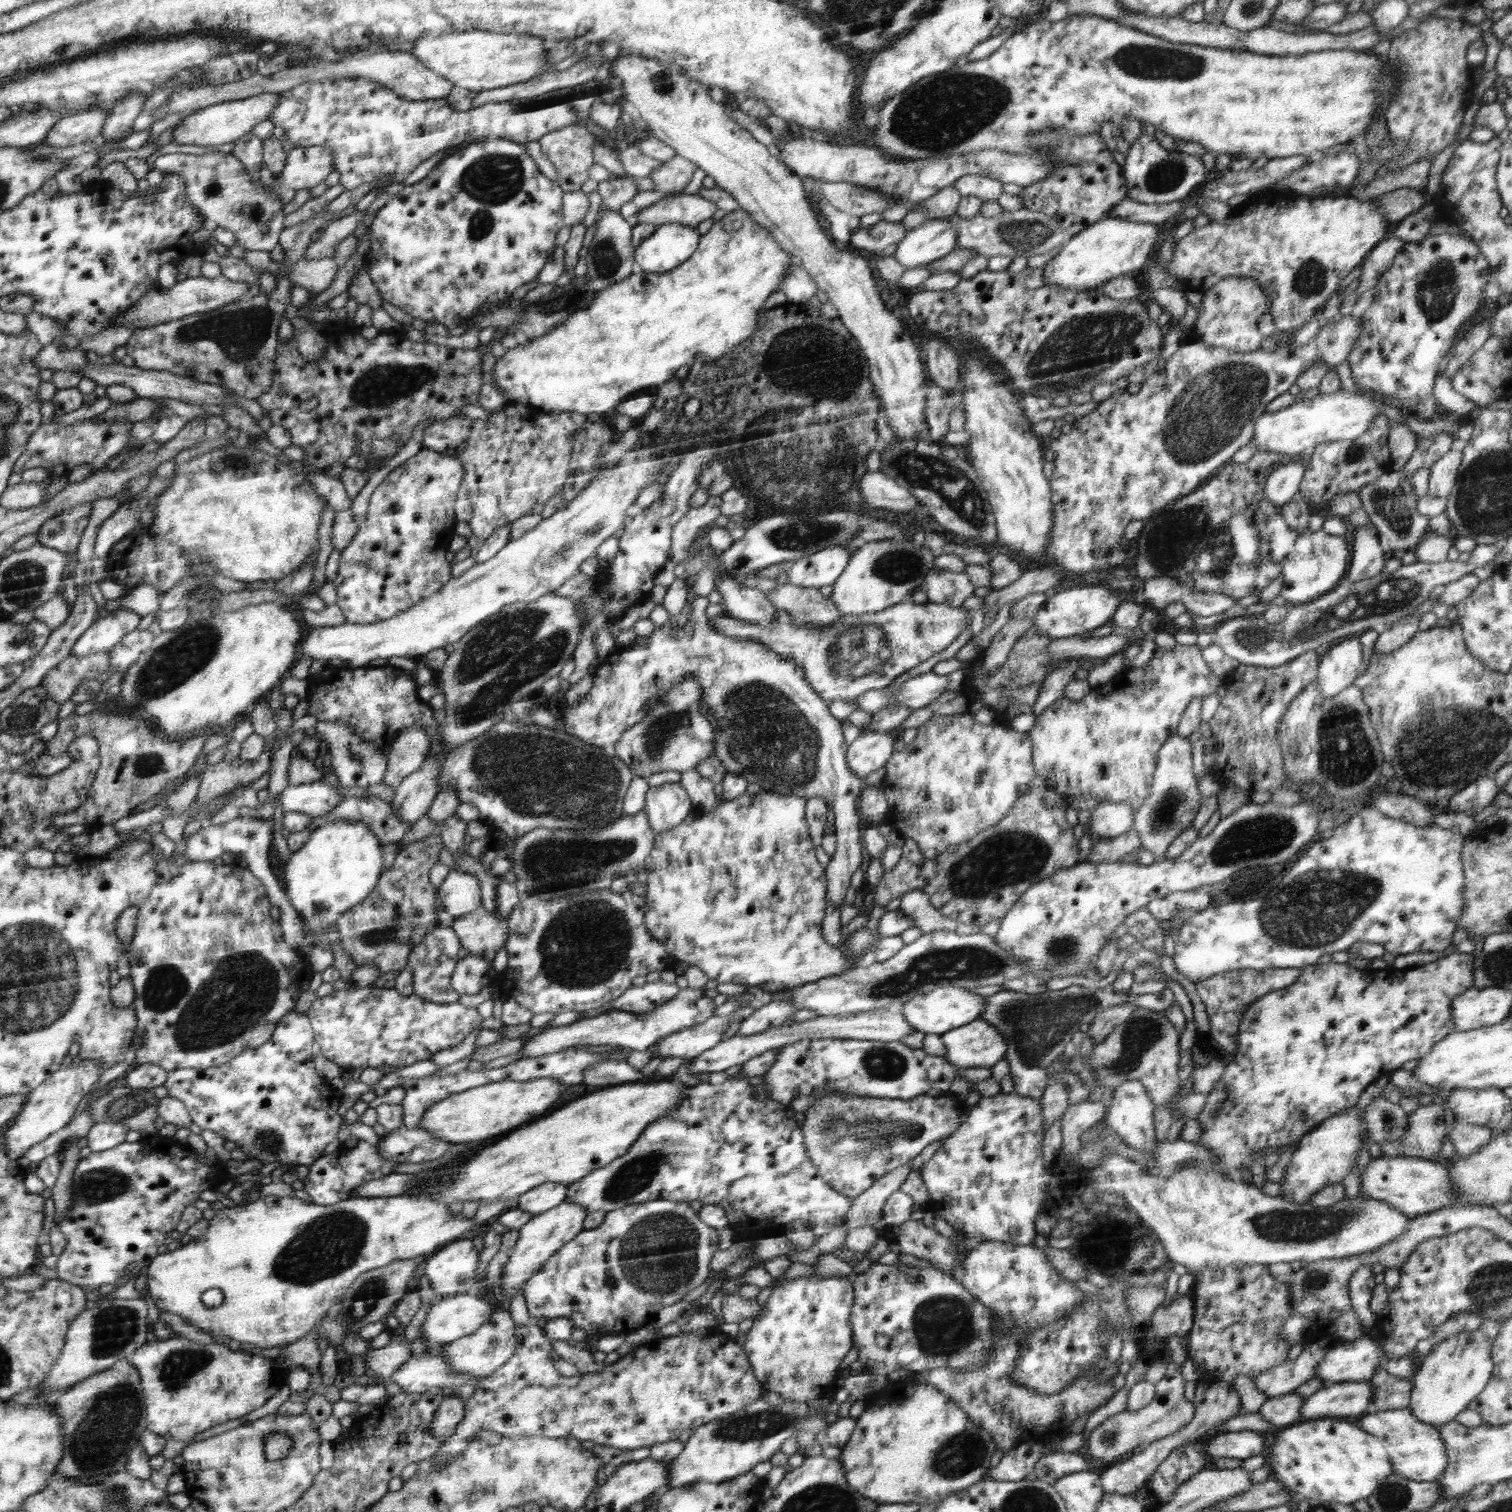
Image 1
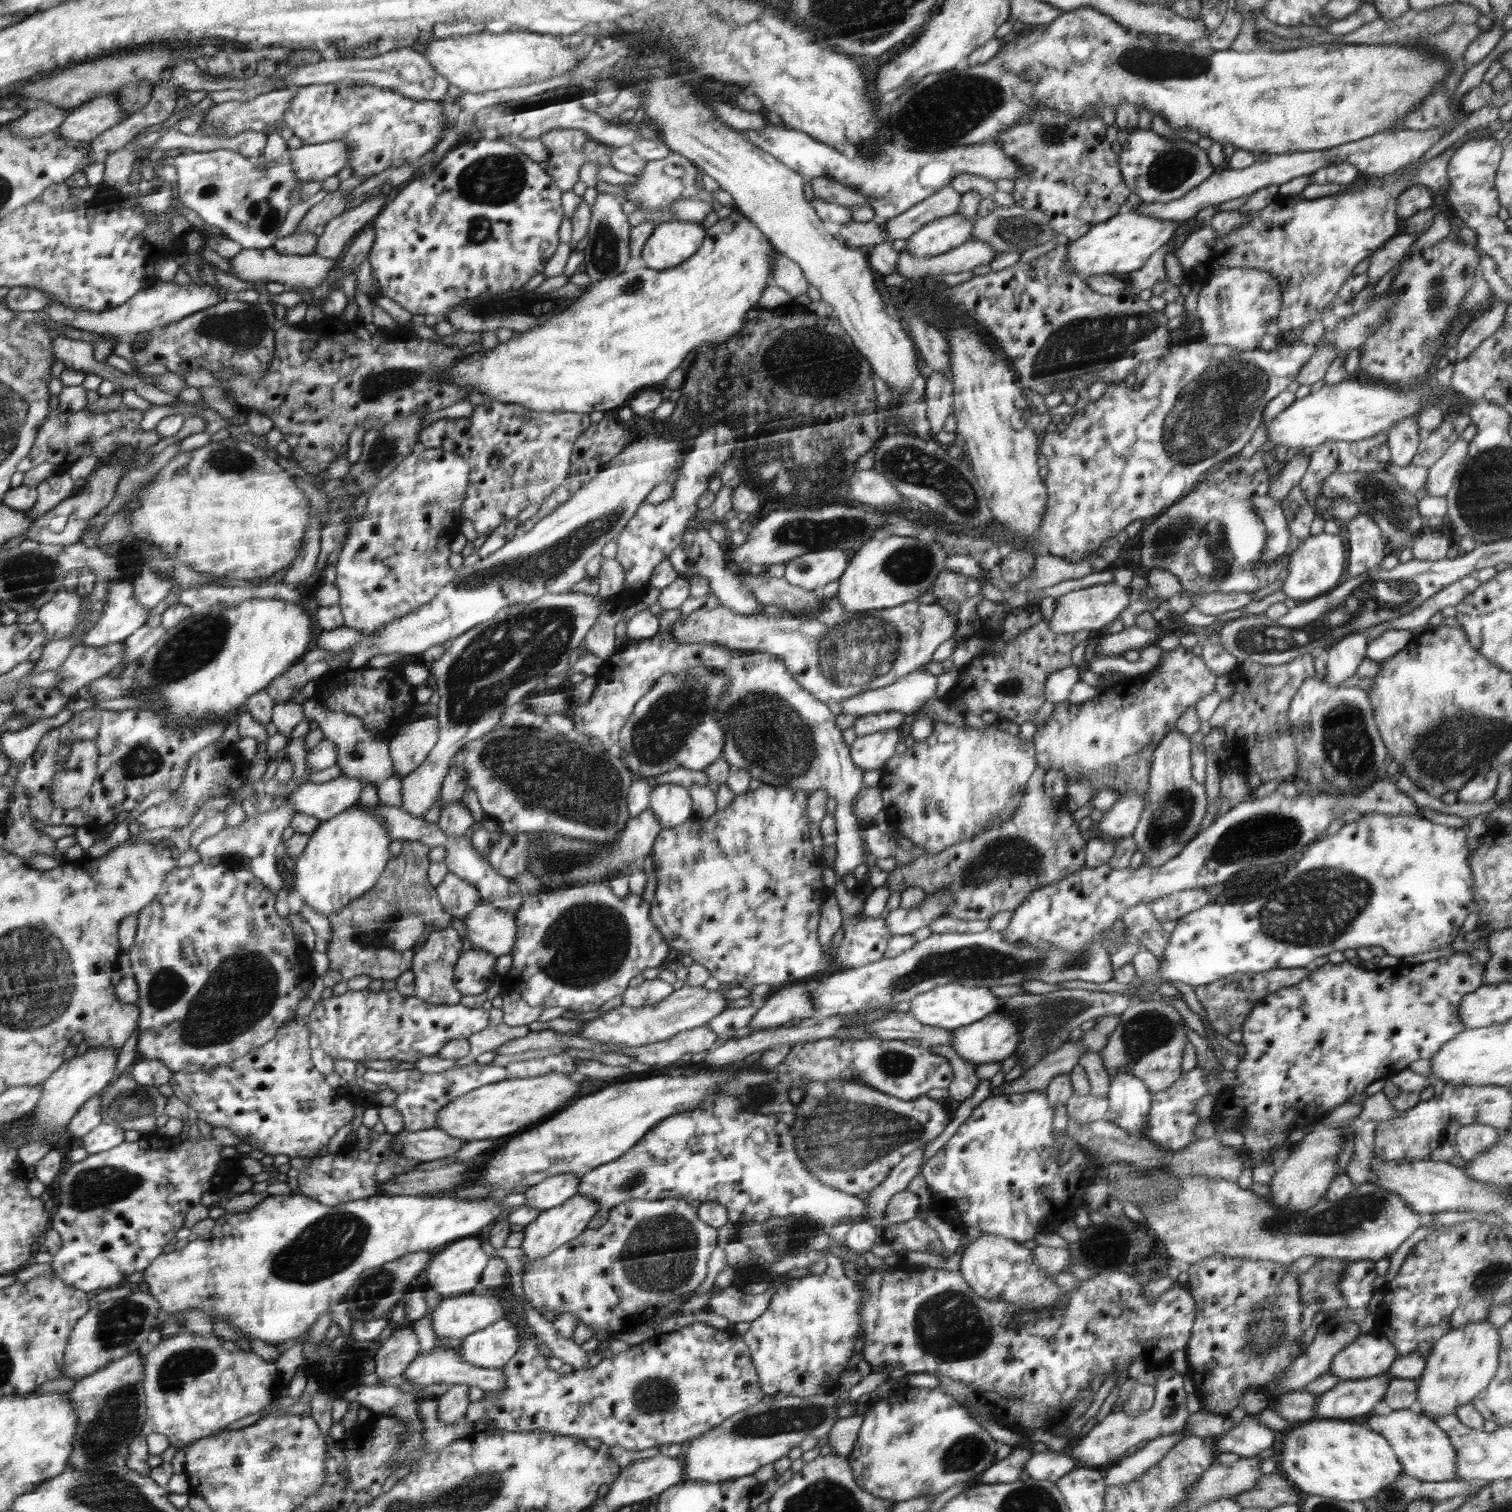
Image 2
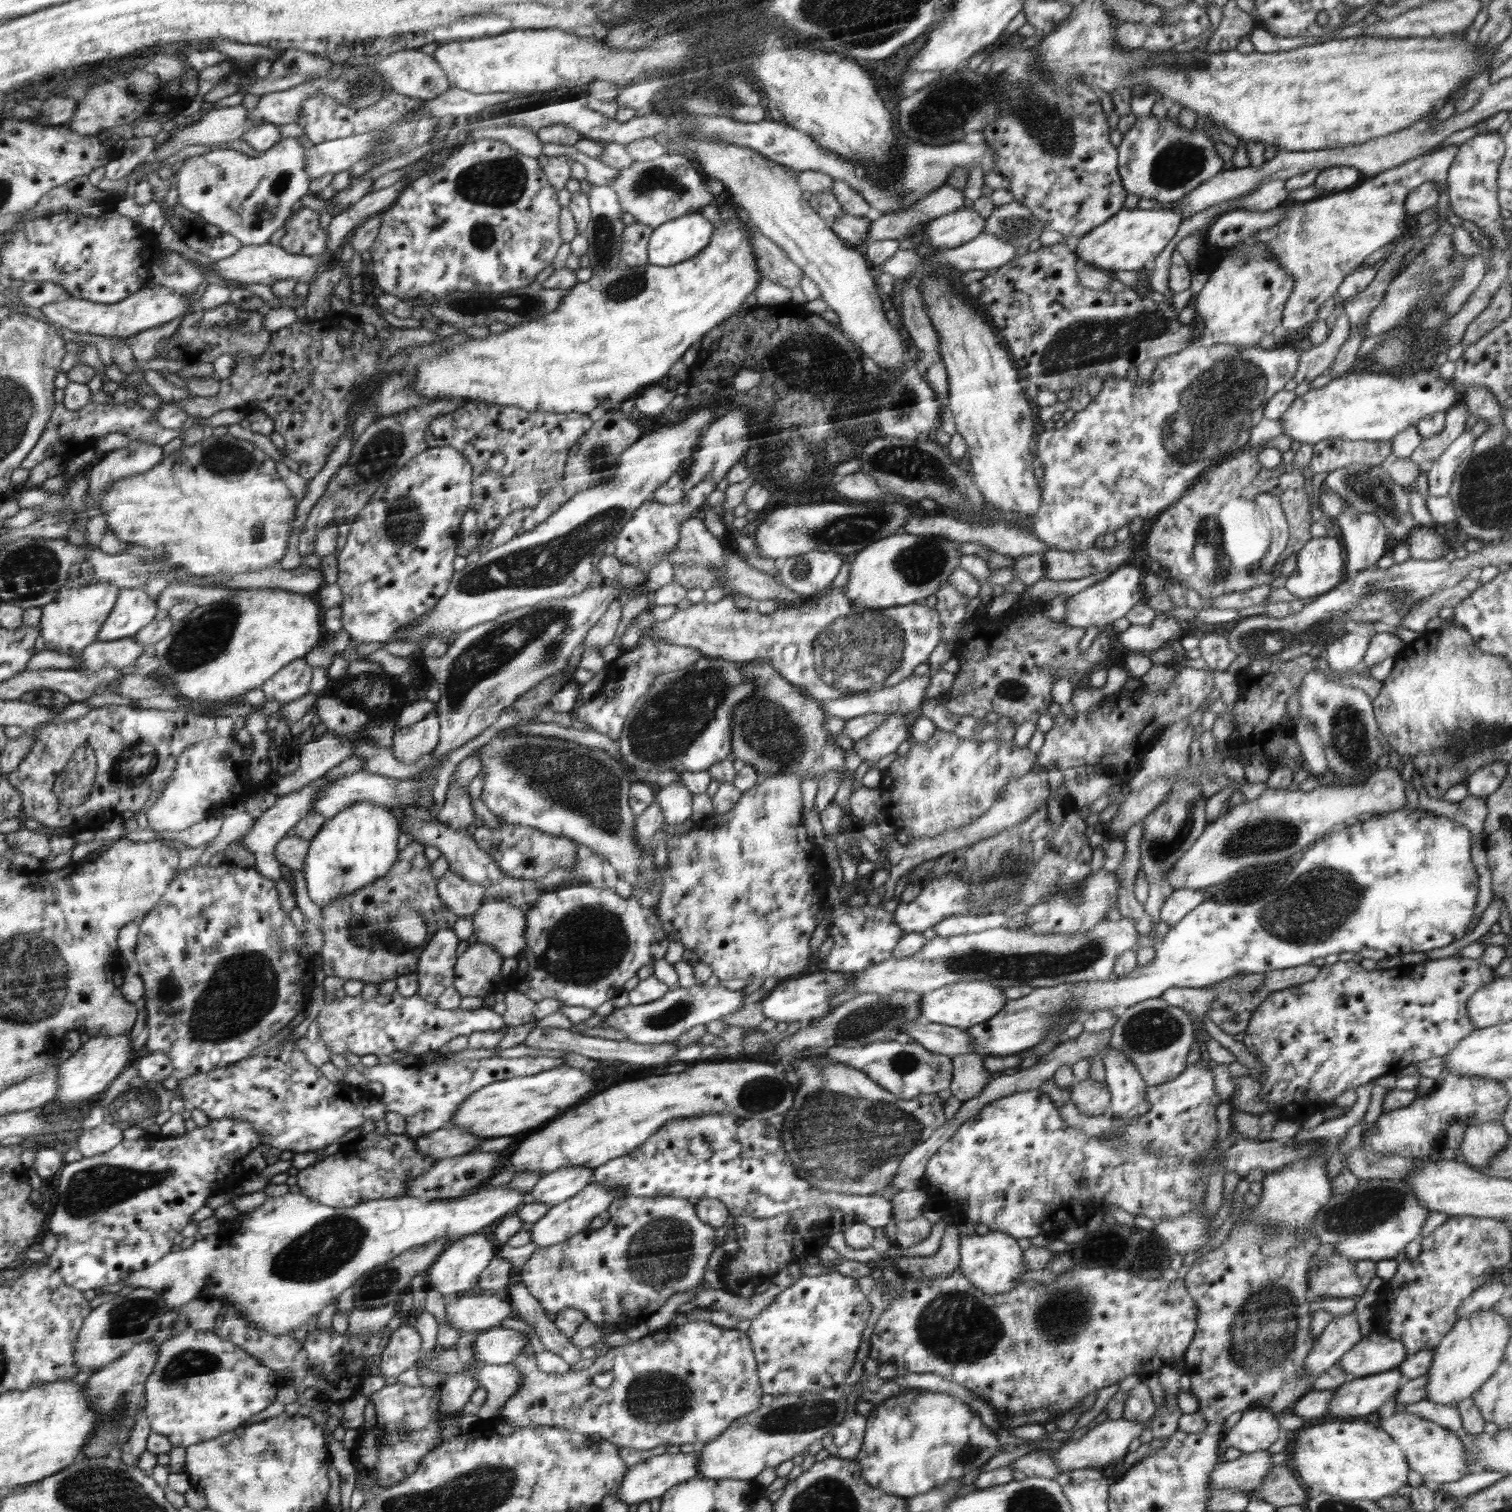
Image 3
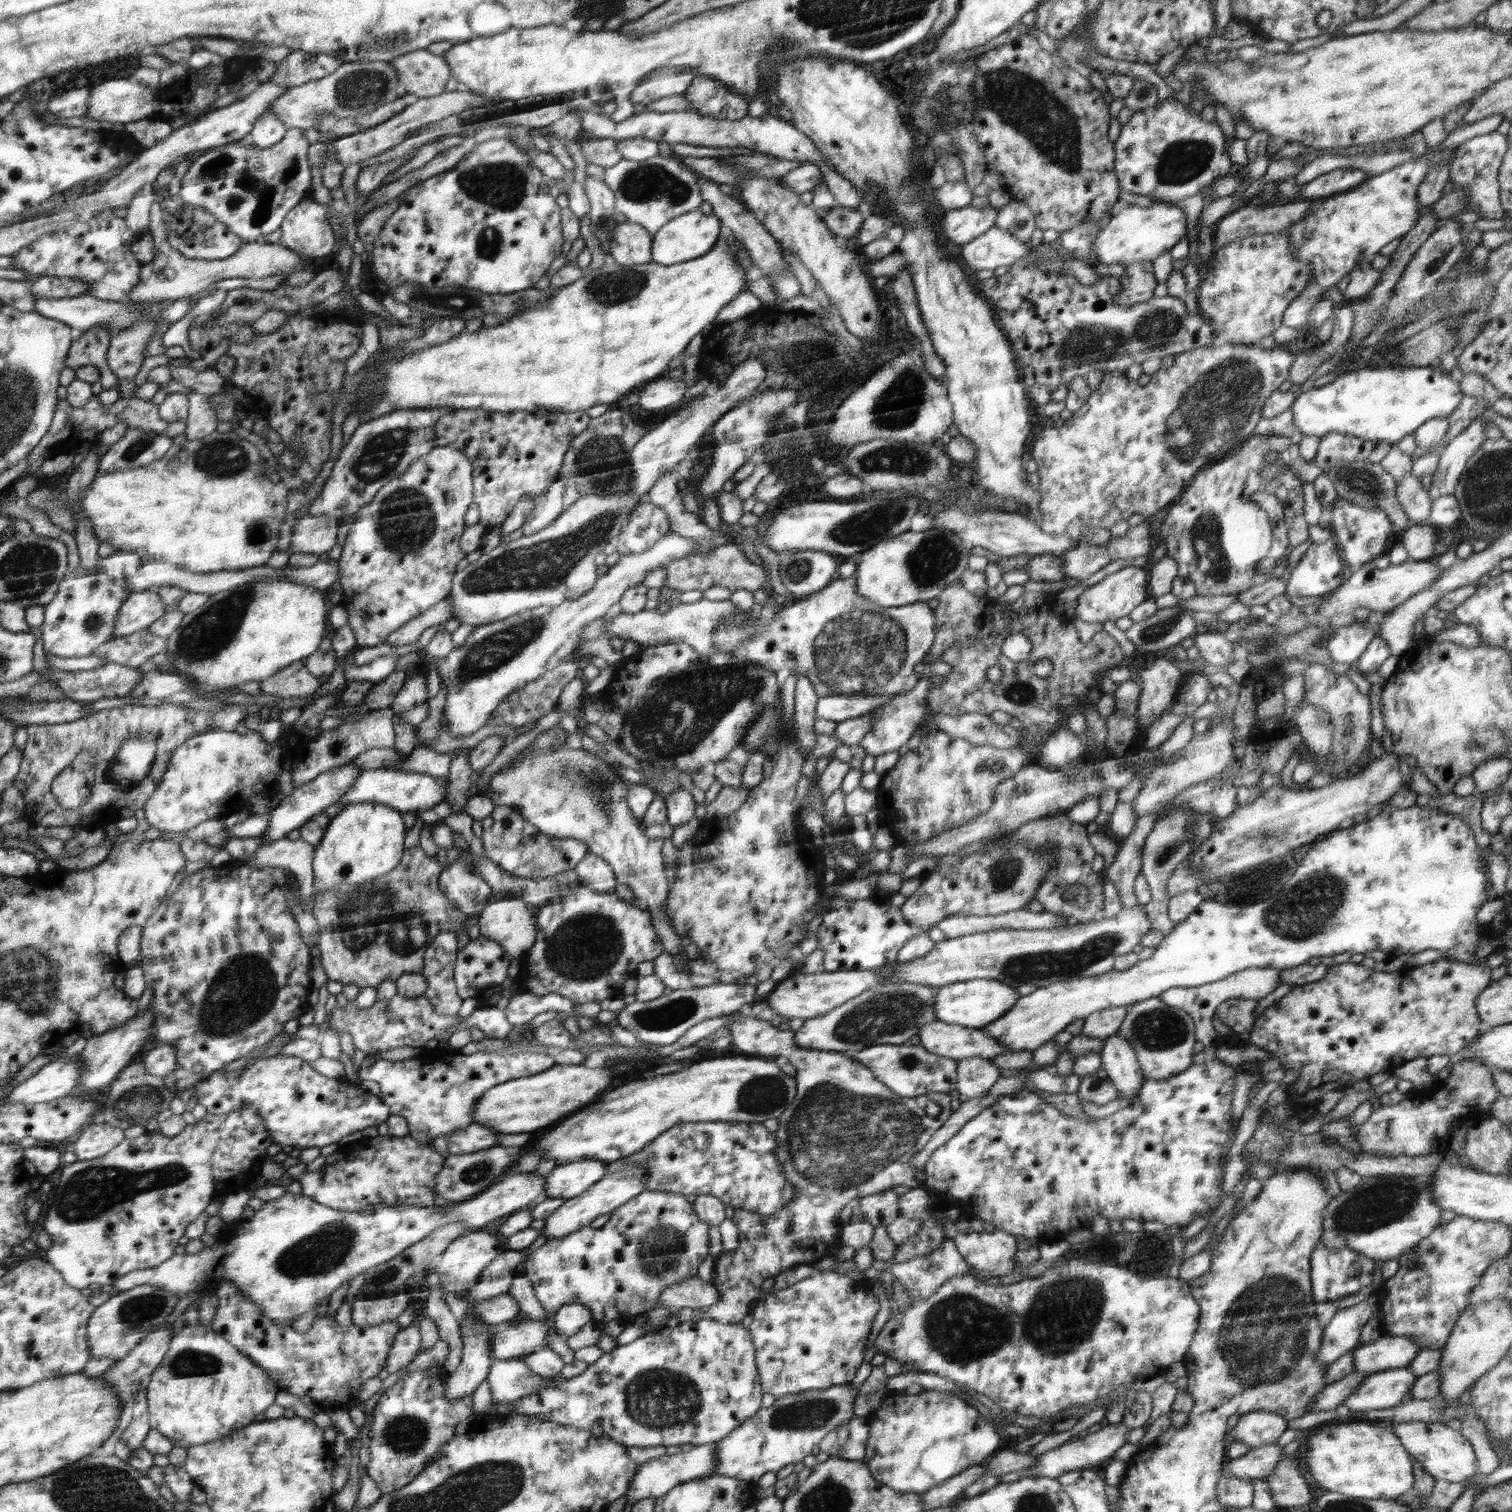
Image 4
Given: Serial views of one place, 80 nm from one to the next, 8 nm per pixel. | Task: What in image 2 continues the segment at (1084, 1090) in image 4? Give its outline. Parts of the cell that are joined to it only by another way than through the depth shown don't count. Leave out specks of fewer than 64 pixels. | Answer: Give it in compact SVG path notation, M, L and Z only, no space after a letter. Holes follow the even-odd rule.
M1090 1093L1084 1096L1072 1094L1066 1105L1069 1120L1084 1124L1103 1118L1109 1107L1109 1098L1107 1095L1093 1096Z

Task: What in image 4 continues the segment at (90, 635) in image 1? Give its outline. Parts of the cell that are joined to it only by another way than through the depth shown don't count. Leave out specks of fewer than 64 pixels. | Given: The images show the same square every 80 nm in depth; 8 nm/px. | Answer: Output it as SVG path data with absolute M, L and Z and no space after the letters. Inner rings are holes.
M130 591L119 606L113 626L114 636L128 636L150 626L165 613L166 605L157 592Z

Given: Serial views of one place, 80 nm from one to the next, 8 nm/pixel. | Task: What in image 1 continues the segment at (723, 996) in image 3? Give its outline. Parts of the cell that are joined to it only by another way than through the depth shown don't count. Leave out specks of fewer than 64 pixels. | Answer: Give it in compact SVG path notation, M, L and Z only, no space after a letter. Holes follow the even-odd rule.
M686 987L679 990L677 996L670 999L668 1003L655 1008L654 1011L604 1012L596 1017L582 1018L568 1026L546 1029L536 1036L525 1037L526 1044L520 1052L525 1058L534 1058L569 1049L575 1045L622 1046L630 1047L633 1051L643 1051L658 1043L660 1039L665 1039L666 1036L705 1023L706 1019L712 1018L712 1014L714 1014L714 1006L712 1000L704 995L704 989Z

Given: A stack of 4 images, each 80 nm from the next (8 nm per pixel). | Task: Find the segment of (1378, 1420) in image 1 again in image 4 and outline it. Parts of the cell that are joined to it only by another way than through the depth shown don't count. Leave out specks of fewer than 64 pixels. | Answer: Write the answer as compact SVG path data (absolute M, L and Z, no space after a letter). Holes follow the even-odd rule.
M1414 1421L1394 1423L1391 1431L1398 1437L1398 1441L1404 1446L1408 1455L1436 1481L1463 1482L1468 1477L1477 1474L1474 1448L1456 1429L1444 1423Z

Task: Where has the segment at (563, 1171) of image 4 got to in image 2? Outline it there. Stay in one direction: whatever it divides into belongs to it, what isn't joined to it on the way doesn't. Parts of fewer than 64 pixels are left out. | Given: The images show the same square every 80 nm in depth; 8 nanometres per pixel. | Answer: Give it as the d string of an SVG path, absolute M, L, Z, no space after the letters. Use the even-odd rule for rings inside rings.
M564 1173L544 1179L544 1182L528 1187L525 1191L525 1205L542 1211L558 1206L576 1194L580 1178L572 1173Z

